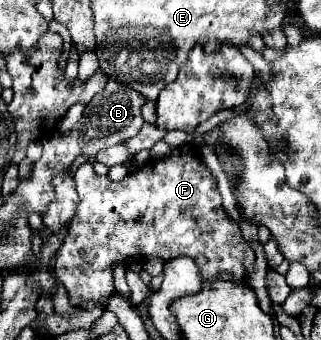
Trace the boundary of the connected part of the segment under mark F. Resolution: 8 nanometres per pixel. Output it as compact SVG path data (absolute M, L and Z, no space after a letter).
M176 149L176 151L172 153L172 157L166 159L166 161L150 161L148 165L140 167L136 173L130 173L128 177L124 177L122 181L110 181L106 175L96 175L94 169L92 169L92 163L84 163L84 165L78 167L78 171L76 171L76 175L74 175L74 183L76 183L76 191L78 191L80 203L78 203L74 221L72 221L70 227L68 227L68 235L66 235L62 247L60 247L58 253L56 253L58 261L54 263L54 271L56 271L56 275L58 275L58 281L66 287L72 305L74 305L74 303L82 303L82 299L94 301L94 303L106 303L106 299L110 297L112 265L114 265L116 259L130 259L130 257L132 257L132 259L136 259L136 257L138 257L138 259L148 259L148 257L160 257L160 259L164 259L164 261L170 261L170 259L174 259L174 257L178 257L178 255L188 255L188 257L192 257L192 259L196 261L196 265L198 265L198 269L200 269L200 275L204 277L204 283L218 281L222 273L230 273L232 279L234 279L232 283L244 283L244 279L250 277L250 273L254 271L254 261L256 261L254 251L252 251L250 245L244 241L244 237L242 237L242 233L240 233L240 227L226 215L226 211L224 211L224 207L222 207L220 193L216 191L216 180L212 177L210 169L204 165L201 158L198 158L199 156L192 155L188 157L184 151L190 151L190 149Z

